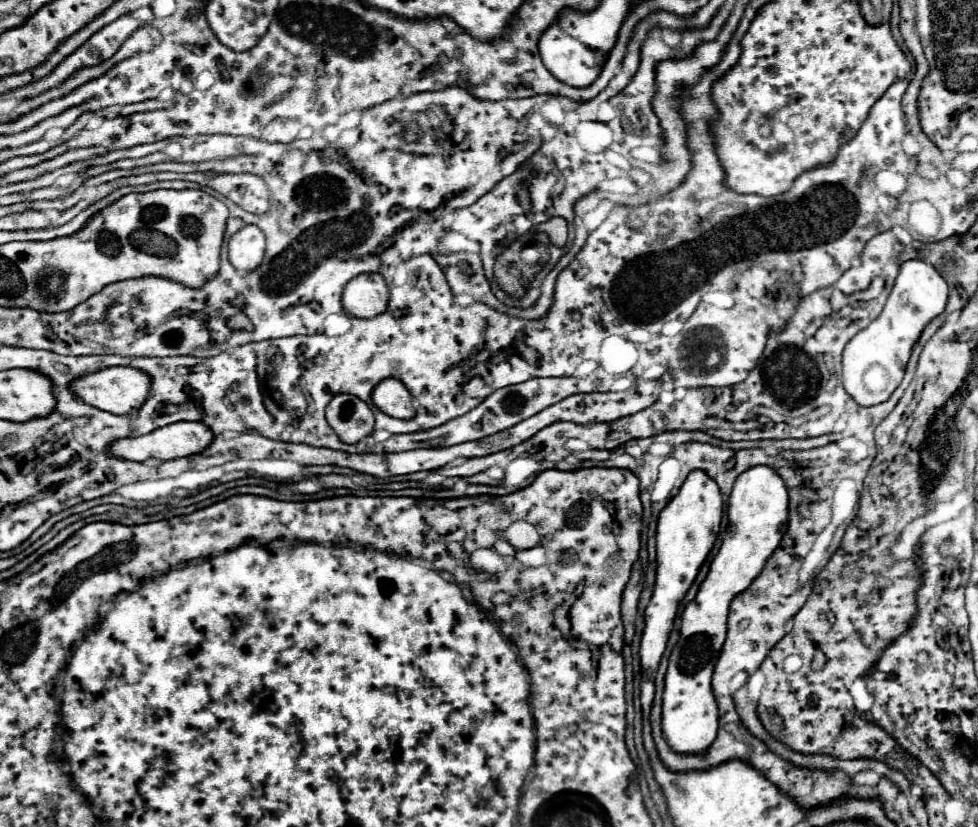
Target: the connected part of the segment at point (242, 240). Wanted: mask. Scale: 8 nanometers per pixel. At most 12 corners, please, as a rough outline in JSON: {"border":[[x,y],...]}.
{"border":[[253,224],[229,240],[229,262],[241,274],[257,270],[265,236]]}

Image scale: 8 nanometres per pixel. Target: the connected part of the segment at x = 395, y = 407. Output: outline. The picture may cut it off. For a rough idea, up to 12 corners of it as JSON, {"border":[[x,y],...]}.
{"border":[[395,378],[375,386],[373,404],[401,420],[417,414],[409,390]]}

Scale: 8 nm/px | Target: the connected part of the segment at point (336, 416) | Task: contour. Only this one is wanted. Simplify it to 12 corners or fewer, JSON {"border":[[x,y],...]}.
{"border":[[337,394],[325,416],[347,444],[369,436],[371,408],[351,394]]}

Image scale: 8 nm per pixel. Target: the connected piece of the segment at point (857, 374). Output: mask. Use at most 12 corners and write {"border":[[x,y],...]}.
{"border":[[901,264],[883,312],[843,350],[859,406],[891,398],[911,350],[943,314],[947,282]]}

